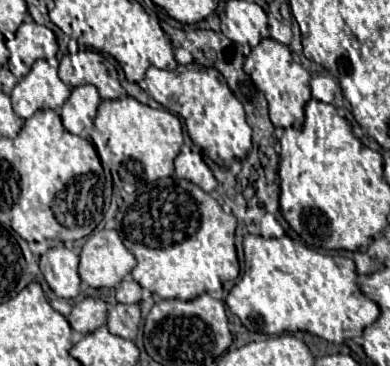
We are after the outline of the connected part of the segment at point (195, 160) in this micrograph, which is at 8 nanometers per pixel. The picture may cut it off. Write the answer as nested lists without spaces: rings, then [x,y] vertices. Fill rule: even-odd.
[[[182,118],[181,122],[183,122],[184,145],[180,150],[180,154],[176,156],[176,160],[174,160],[176,176],[178,176],[178,178],[184,178],[184,180],[190,180],[190,182],[194,182],[196,186],[200,186],[200,188],[202,188],[202,190],[206,190],[206,192],[212,192],[212,190],[216,188],[216,178],[212,176],[212,170],[210,170],[210,168],[208,168],[208,164],[204,162],[201,149],[196,146],[189,138],[184,120]]]

